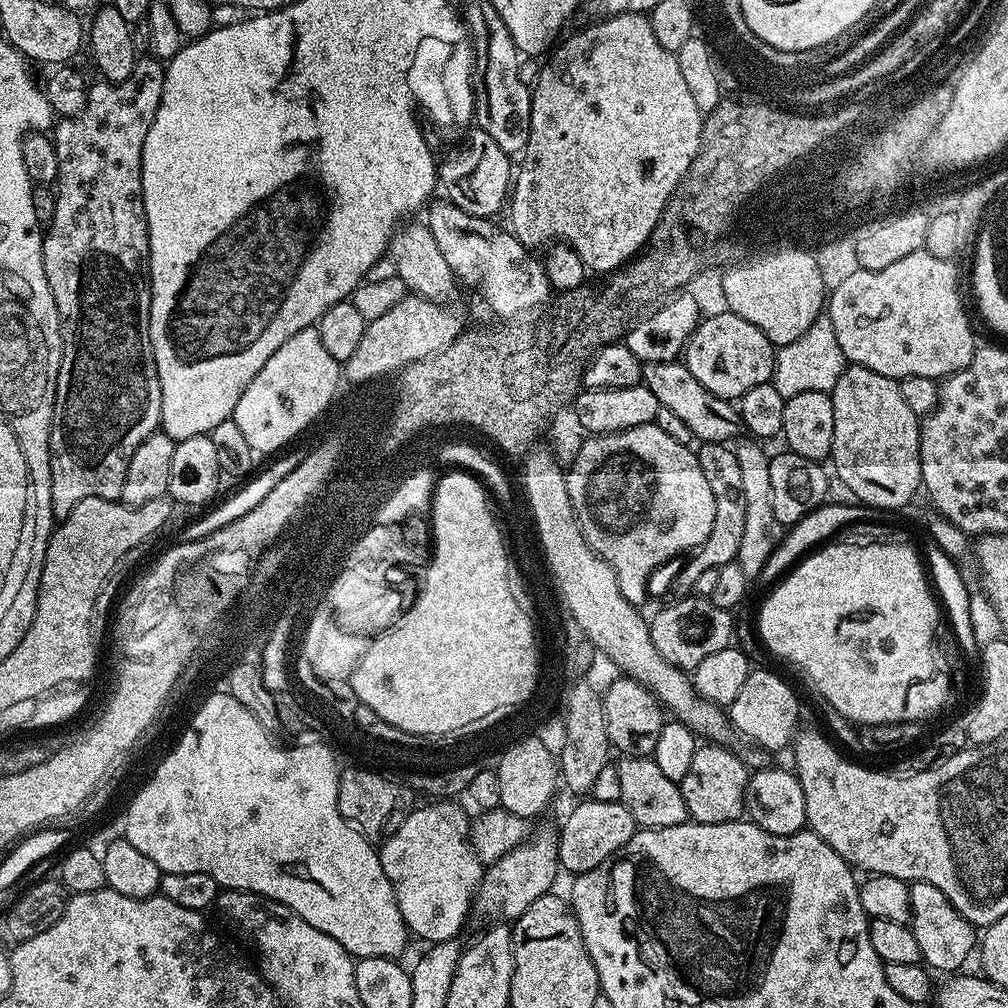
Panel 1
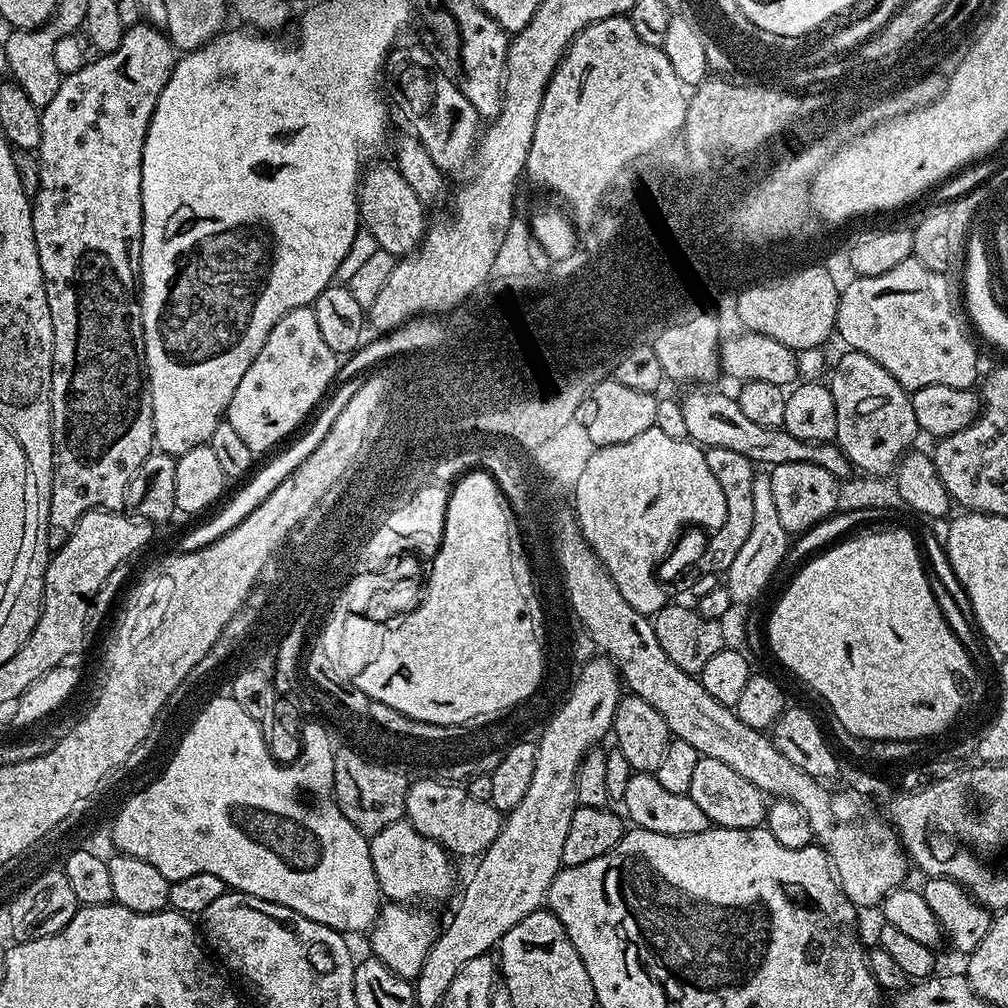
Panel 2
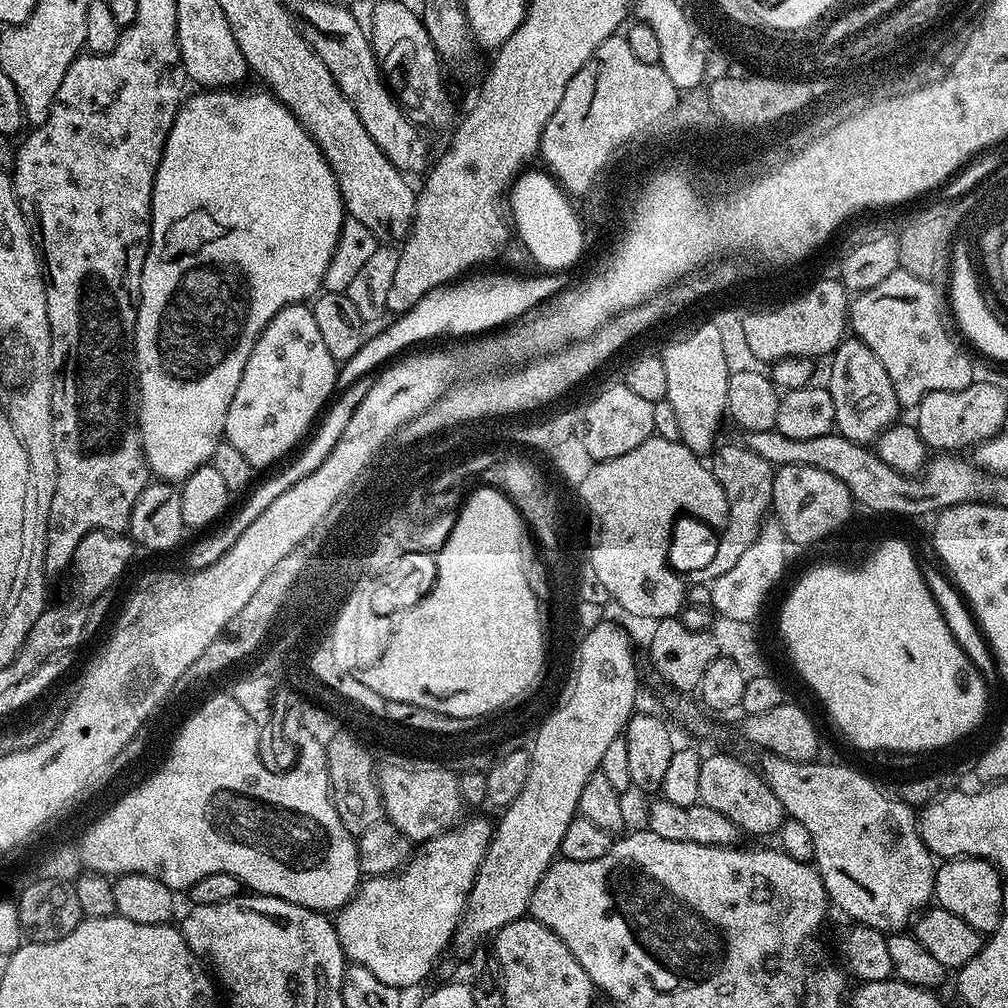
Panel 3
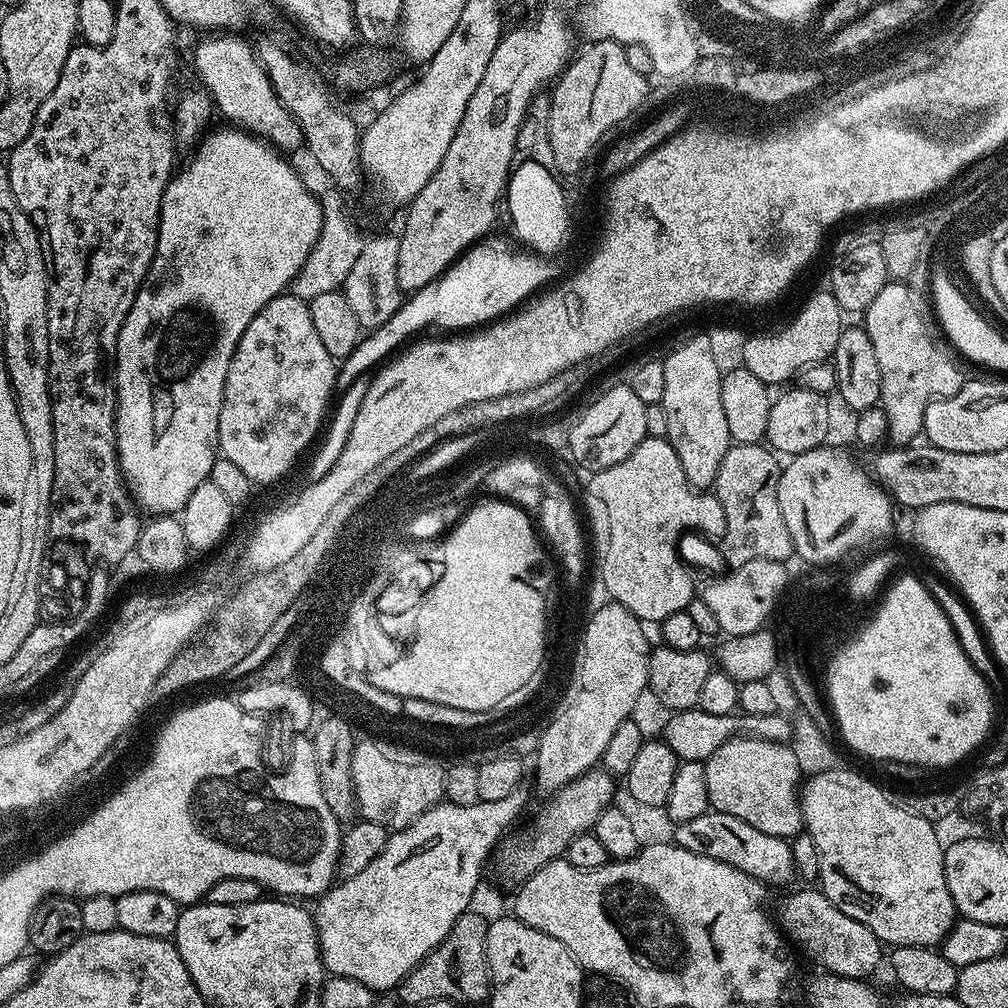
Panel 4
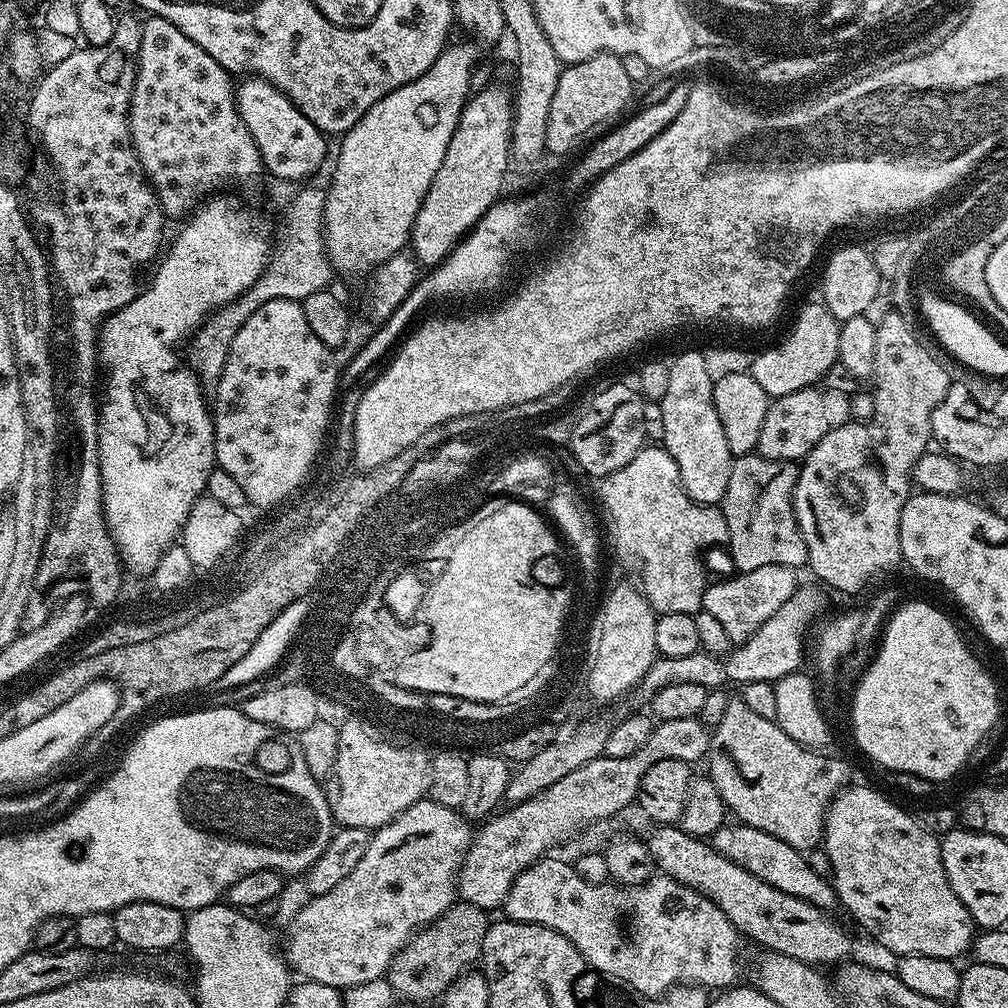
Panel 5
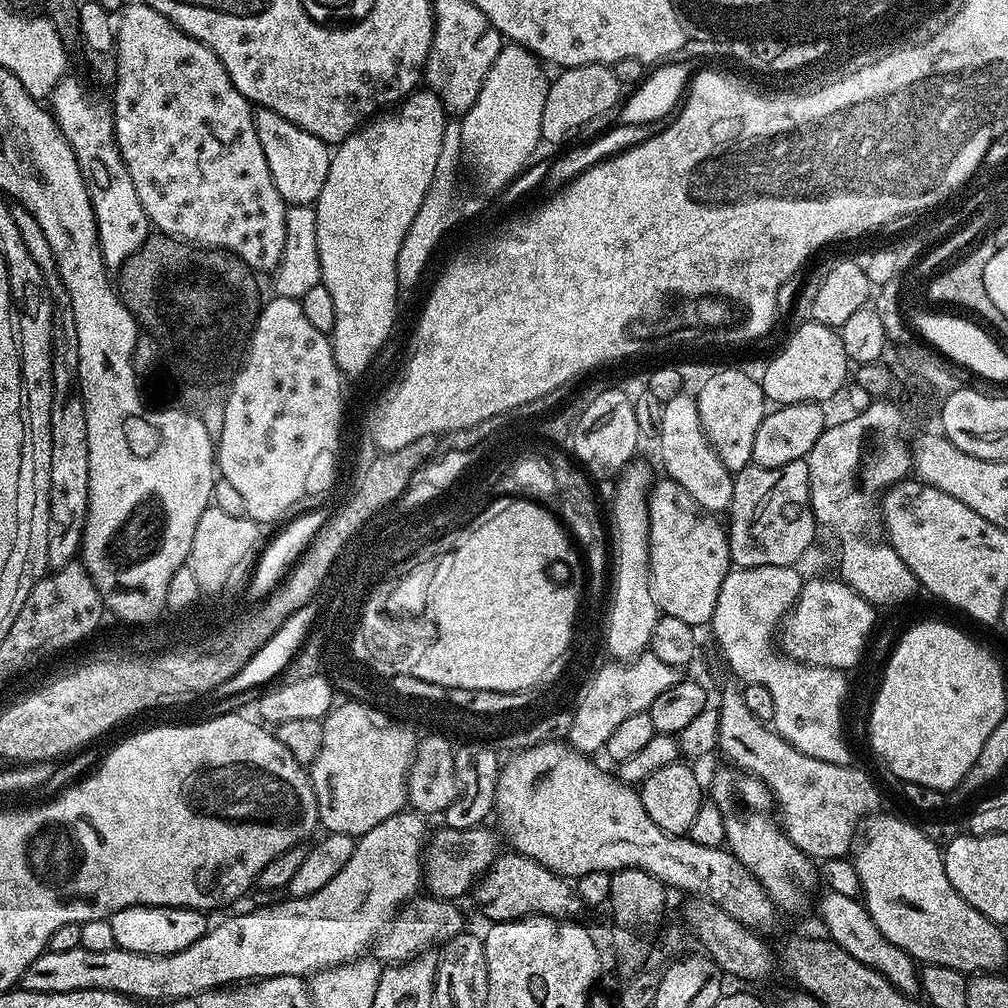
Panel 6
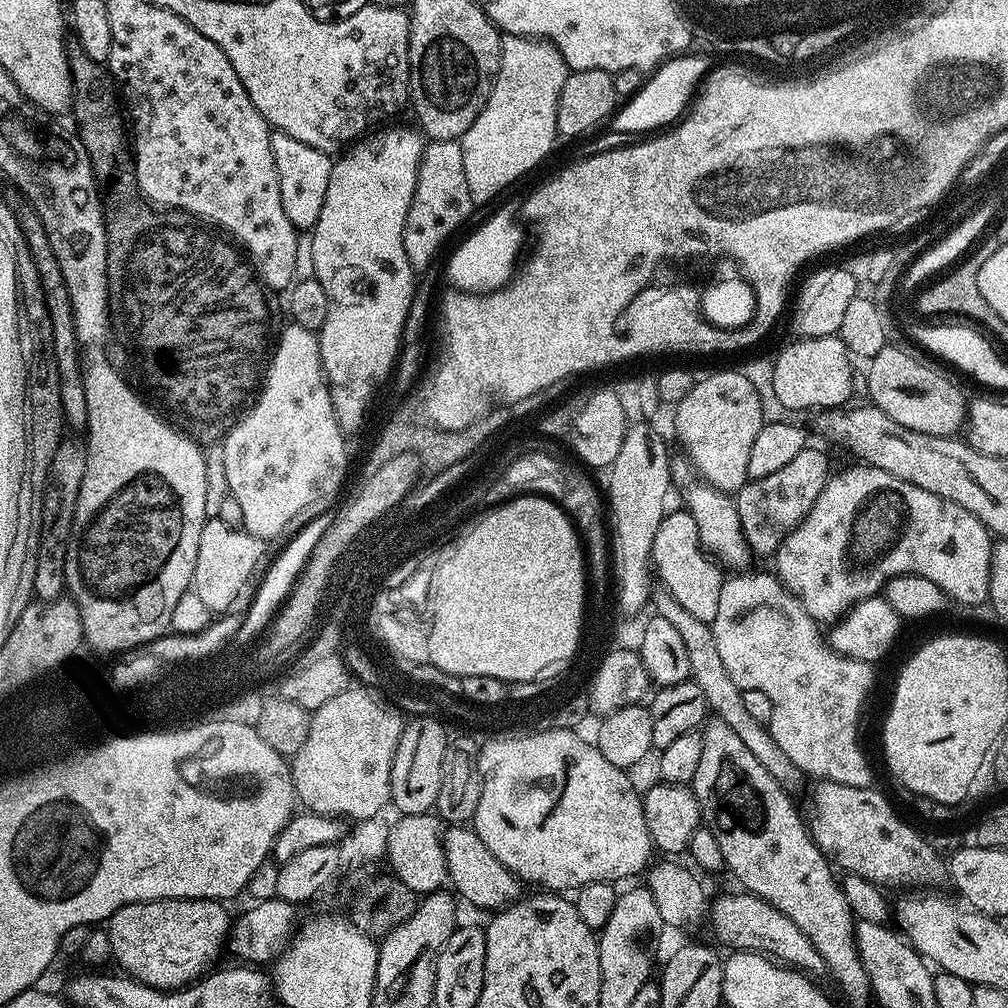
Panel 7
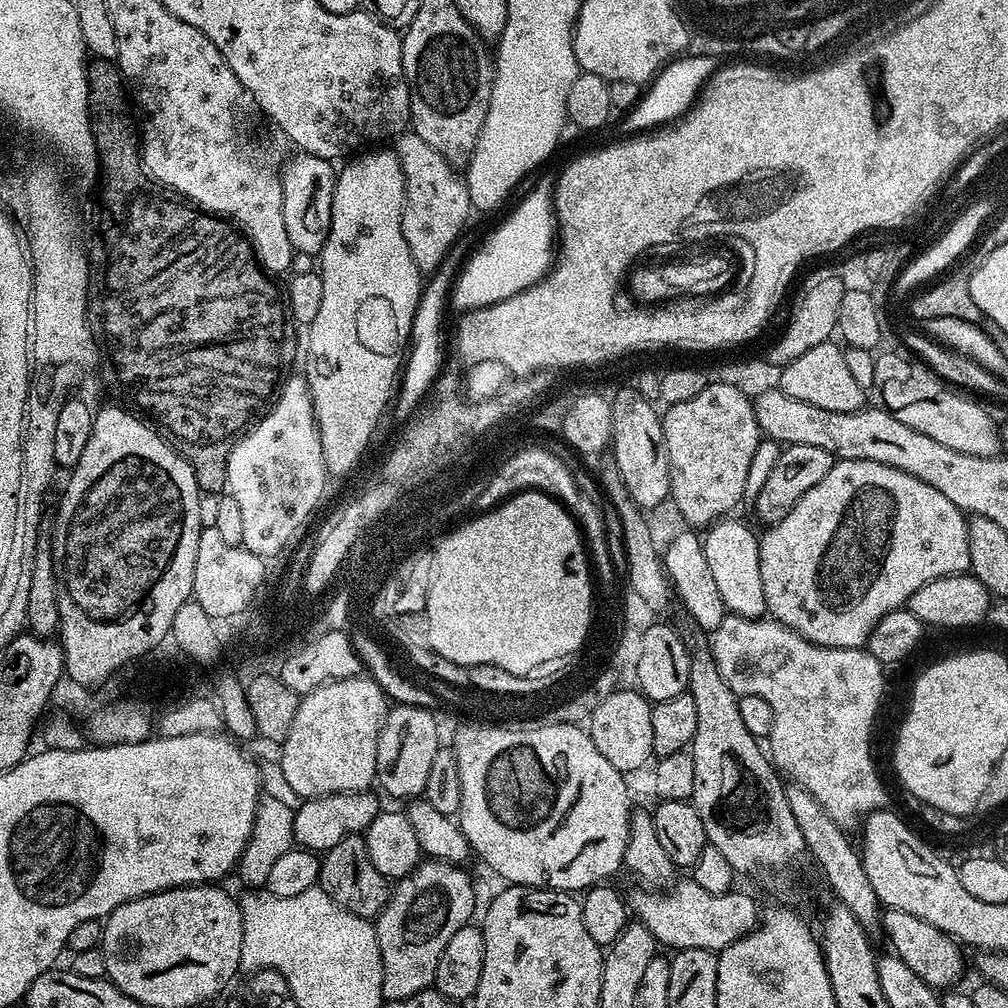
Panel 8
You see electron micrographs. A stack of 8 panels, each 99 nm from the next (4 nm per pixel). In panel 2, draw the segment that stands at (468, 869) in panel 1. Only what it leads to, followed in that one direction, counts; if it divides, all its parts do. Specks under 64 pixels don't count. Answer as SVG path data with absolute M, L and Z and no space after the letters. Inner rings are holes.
M407 819L390 822L386 830L378 830L378 834L369 839L368 845L380 895L385 901L397 904L428 902L424 900L444 900L451 894L456 884L456 872L452 869L453 857L438 842L414 830Z

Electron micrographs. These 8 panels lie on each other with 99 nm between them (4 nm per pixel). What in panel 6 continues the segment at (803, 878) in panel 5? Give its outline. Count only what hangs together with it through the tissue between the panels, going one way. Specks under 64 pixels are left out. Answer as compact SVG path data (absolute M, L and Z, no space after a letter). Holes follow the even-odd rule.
M825 891L823 895L820 900L820 920L832 941L842 946L846 954L858 958L858 962L881 972L900 992L915 997L921 991L917 961L910 954L906 954L906 950L894 946L894 942L890 942L890 938L886 938L886 934L882 934L878 926L874 926L874 918L870 918L866 906L857 897L829 891Z

